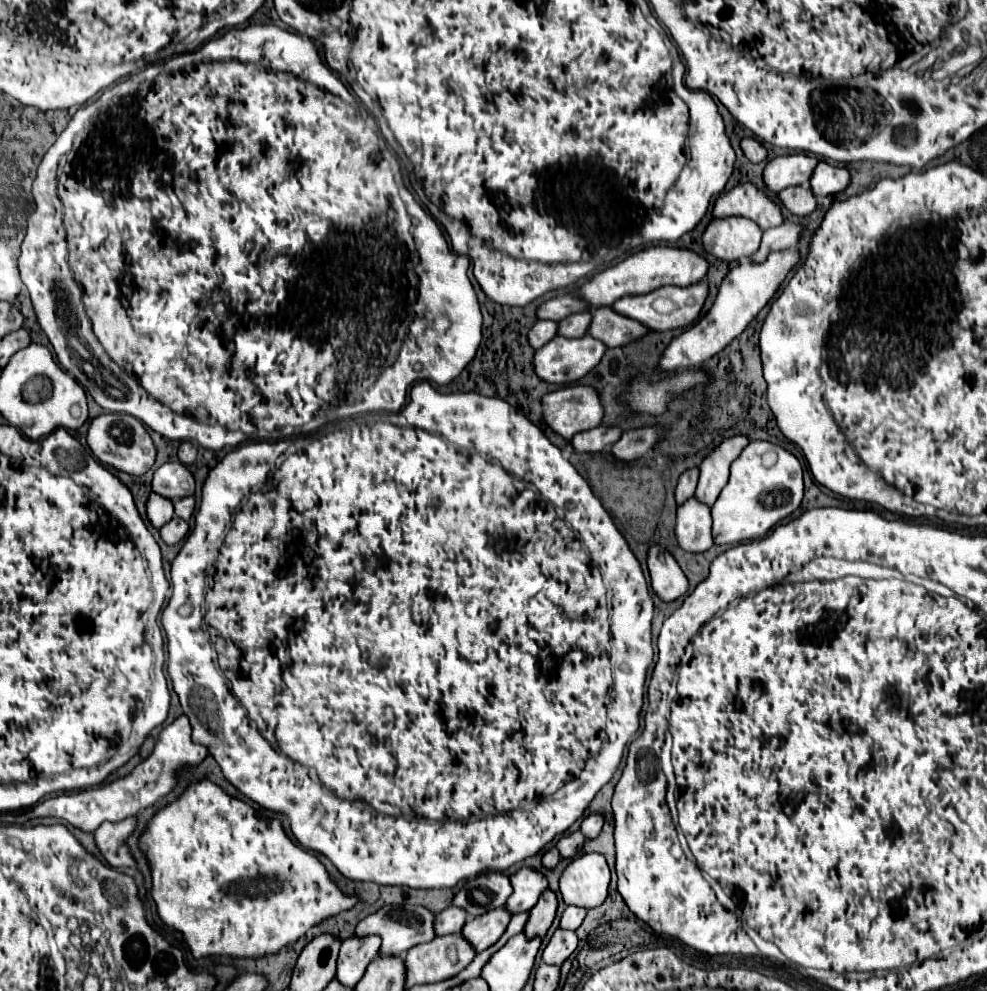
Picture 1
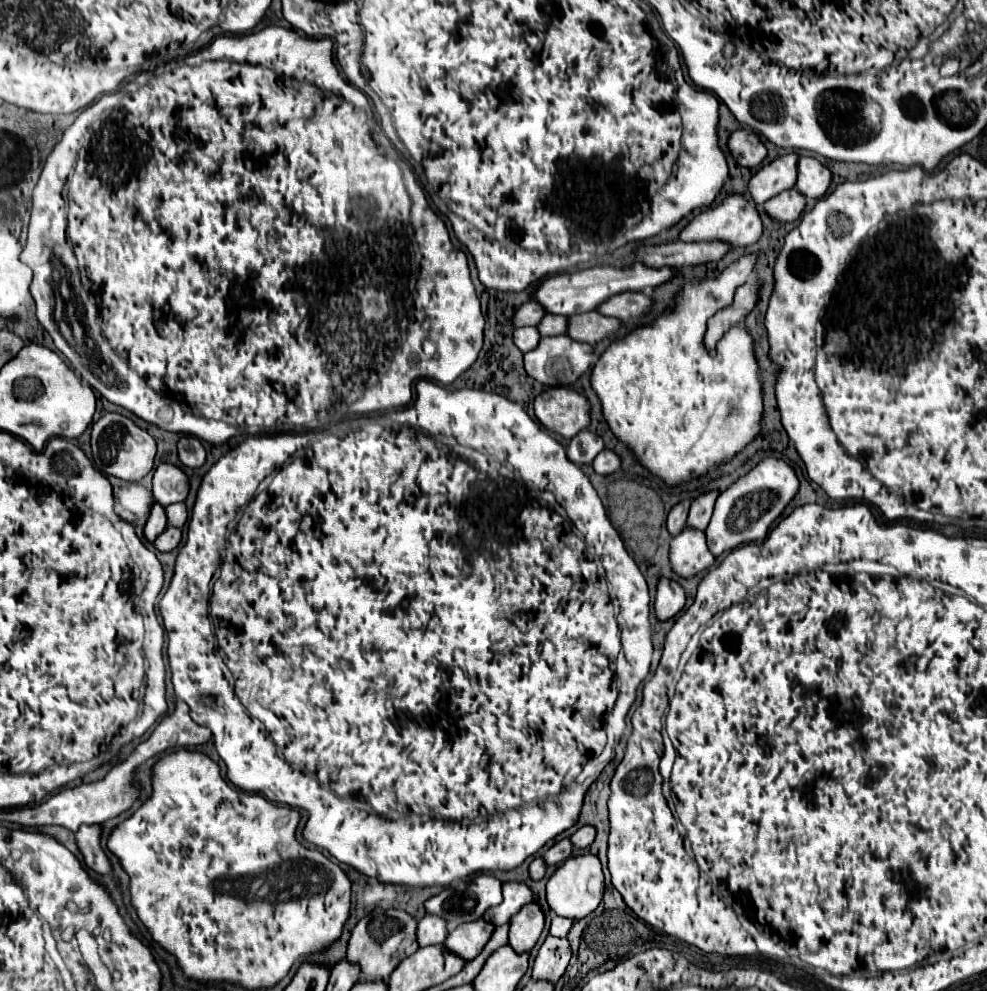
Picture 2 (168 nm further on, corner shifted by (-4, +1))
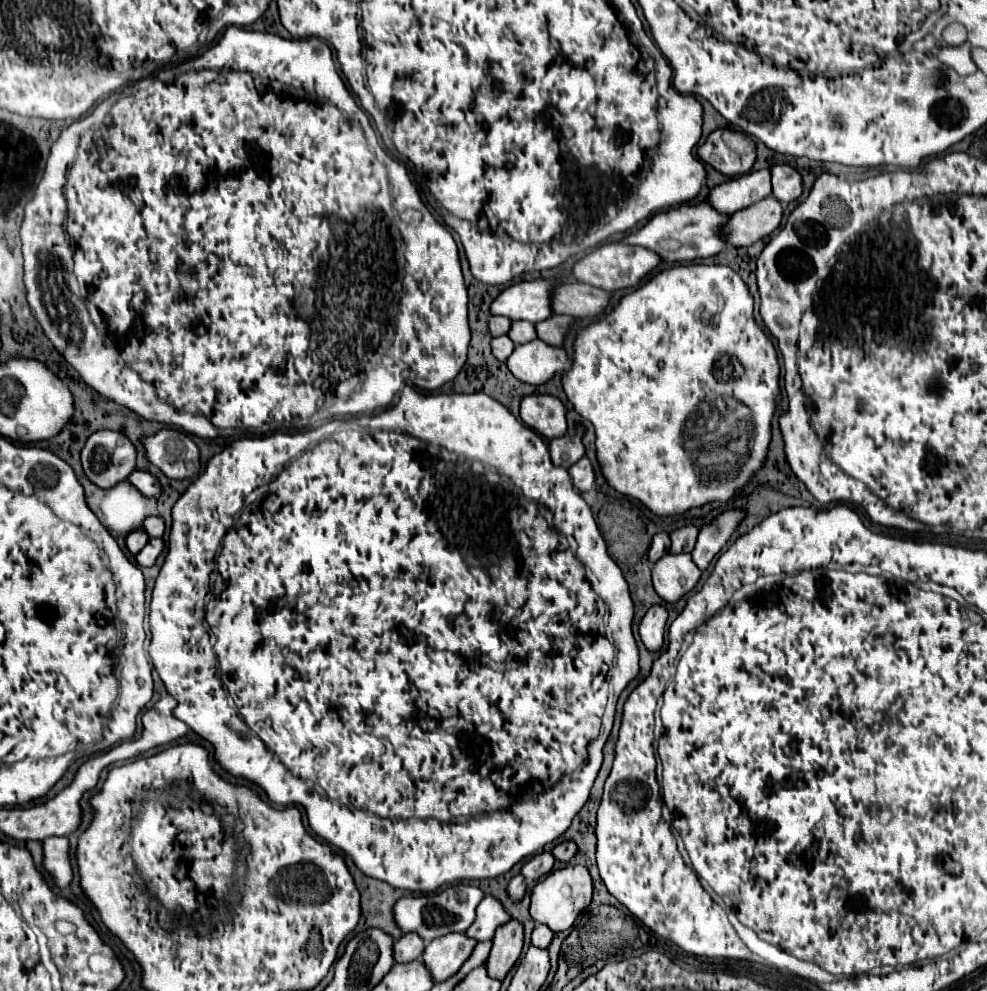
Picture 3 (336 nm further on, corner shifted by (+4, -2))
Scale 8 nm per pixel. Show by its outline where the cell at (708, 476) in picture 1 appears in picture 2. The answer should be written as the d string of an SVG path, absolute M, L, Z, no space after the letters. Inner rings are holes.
M707 492L703 496L699 496L693 504L691 504L691 510L689 510L689 518L687 518L687 528L693 528L693 530L705 530L707 524L709 524L709 518L711 518L711 512L713 512L713 504L717 500L717 492Z

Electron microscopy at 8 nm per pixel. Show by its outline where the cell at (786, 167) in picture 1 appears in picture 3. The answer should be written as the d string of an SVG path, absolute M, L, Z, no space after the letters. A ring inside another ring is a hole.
M761 169L761 171L753 171L753 173L747 173L717 185L709 195L709 203L717 211L733 213L769 195L771 195L771 171Z

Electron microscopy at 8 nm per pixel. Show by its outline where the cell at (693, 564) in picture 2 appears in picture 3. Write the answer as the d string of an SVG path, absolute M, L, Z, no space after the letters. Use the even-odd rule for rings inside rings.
M667 553L653 565L653 587L669 603L675 603L689 593L697 585L699 577L701 569L695 567L691 553Z

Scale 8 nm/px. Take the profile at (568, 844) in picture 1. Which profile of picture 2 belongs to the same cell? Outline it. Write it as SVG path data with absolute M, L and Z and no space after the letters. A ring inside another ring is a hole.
M563 838L563 840L555 842L555 844L543 854L543 860L545 860L547 866L561 864L561 862L565 862L565 860L571 856L571 850L573 850L573 848L571 848L569 838Z

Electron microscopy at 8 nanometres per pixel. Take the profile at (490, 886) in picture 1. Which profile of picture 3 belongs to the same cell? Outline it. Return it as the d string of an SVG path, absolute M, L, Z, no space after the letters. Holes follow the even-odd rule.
M451 885L443 889L441 893L431 893L431 895L411 895L411 897L401 897L393 911L395 911L395 921L403 929L403 933L415 931L419 933L427 943L443 937L447 933L463 933L475 919L475 907L481 903L485 893L479 887L473 885Z

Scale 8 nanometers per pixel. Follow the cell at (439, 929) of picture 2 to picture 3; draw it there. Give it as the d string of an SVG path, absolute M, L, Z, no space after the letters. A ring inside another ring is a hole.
M405 933L401 939L395 941L393 945L393 951L395 951L395 961L397 963L409 963L409 961L415 961L423 955L423 947L425 947L425 941L419 939L419 935L415 933Z

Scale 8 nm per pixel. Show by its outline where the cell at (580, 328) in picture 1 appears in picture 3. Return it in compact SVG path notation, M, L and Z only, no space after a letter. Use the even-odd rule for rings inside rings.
M513 321L511 331L507 333L515 343L529 343L533 339L537 339L535 335L535 325L527 323L527 321Z

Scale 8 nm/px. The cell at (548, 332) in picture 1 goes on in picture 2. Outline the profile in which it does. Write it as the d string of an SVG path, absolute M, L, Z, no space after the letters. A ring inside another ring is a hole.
M517 328L513 332L513 342L523 354L529 352L531 348L535 348L535 344L539 344L539 338L541 336L539 336L537 328Z

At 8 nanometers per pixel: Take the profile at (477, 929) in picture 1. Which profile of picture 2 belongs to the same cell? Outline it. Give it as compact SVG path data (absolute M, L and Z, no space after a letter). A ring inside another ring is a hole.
M475 920L475 924L461 924L459 928L455 928L447 934L447 940L443 942L443 946L451 954L469 962L483 950L483 946L491 938L493 930L495 930L495 926L487 924L485 920Z

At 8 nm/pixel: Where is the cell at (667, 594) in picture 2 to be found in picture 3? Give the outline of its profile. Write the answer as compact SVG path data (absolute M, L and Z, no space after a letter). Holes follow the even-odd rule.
M653 605L645 613L641 625L639 625L639 635L641 641L649 651L657 651L663 645L663 633L665 633L665 623L667 623L667 609L663 605Z

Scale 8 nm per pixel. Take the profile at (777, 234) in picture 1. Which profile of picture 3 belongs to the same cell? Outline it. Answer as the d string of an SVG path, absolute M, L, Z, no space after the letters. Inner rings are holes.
M685 265L657 273L643 287L625 295L609 315L577 335L573 361L563 373L563 389L577 413L589 419L595 427L597 457L609 485L623 495L637 497L657 515L673 515L691 507L699 507L703 503L729 501L735 491L741 489L763 465L771 441L771 417L775 403L779 401L779 363L773 343L753 319L753 297L749 295L747 285L739 283L739 275L725 265Z

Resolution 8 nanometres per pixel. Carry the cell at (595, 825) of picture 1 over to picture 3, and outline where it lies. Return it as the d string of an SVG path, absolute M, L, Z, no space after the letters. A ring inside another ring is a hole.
M563 841L563 843L555 845L555 849L553 849L555 859L561 863L569 863L575 853L577 853L577 845L573 841Z

